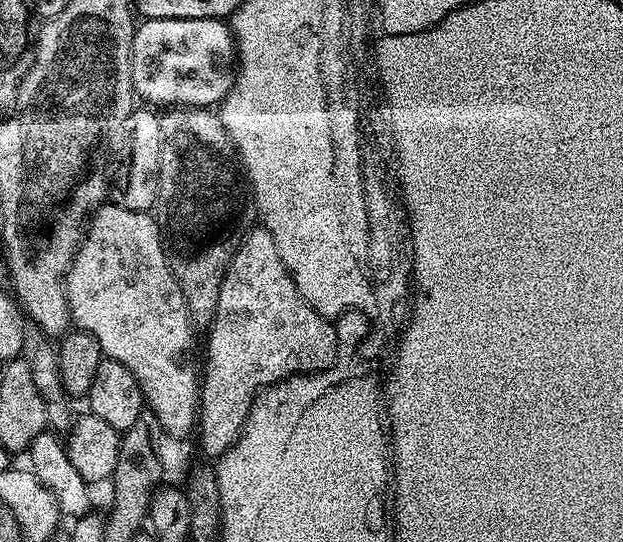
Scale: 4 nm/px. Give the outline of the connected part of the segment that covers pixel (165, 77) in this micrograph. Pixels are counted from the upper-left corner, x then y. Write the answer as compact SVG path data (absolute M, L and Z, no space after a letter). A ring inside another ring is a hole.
M145 19L136 24L133 32L133 44L131 45L131 77L133 78L133 89L138 96L141 95L149 103L165 103L161 105L184 105L186 107L212 108L220 104L221 100L229 96L229 90L239 68L237 41L228 22L220 19Z

